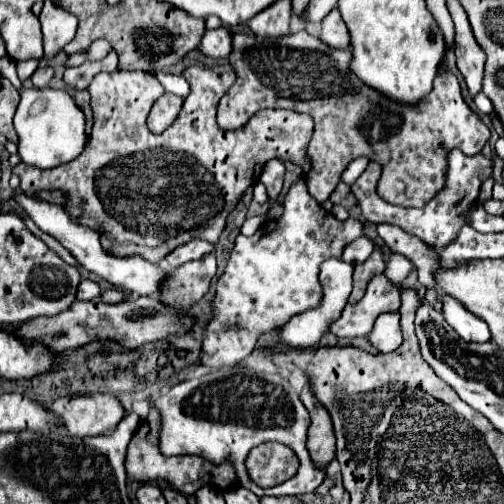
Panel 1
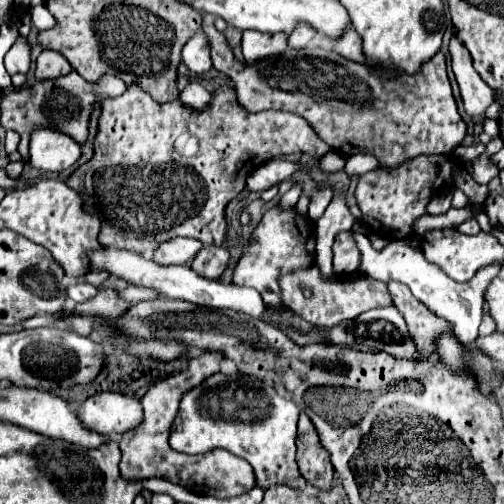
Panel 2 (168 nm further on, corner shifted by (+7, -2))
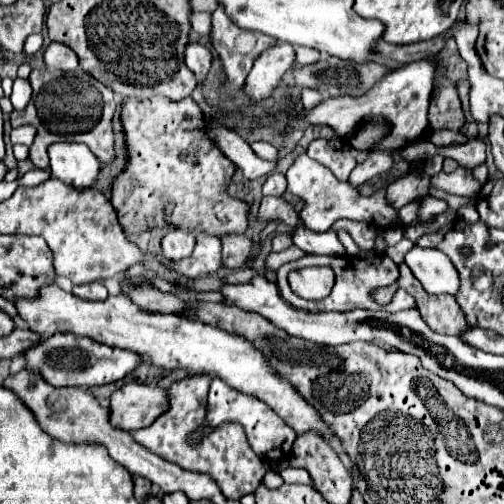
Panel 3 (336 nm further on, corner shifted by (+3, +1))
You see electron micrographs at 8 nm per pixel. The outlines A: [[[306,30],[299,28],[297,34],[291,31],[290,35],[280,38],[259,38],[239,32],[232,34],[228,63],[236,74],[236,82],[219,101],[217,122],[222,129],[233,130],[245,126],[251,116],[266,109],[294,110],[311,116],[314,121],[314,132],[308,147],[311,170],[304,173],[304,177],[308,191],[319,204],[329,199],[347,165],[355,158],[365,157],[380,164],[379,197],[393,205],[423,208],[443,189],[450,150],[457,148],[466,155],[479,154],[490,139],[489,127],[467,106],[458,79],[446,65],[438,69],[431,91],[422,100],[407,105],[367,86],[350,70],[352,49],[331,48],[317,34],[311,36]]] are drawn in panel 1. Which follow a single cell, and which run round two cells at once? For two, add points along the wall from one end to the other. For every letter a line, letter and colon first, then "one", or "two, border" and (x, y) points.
A: one

